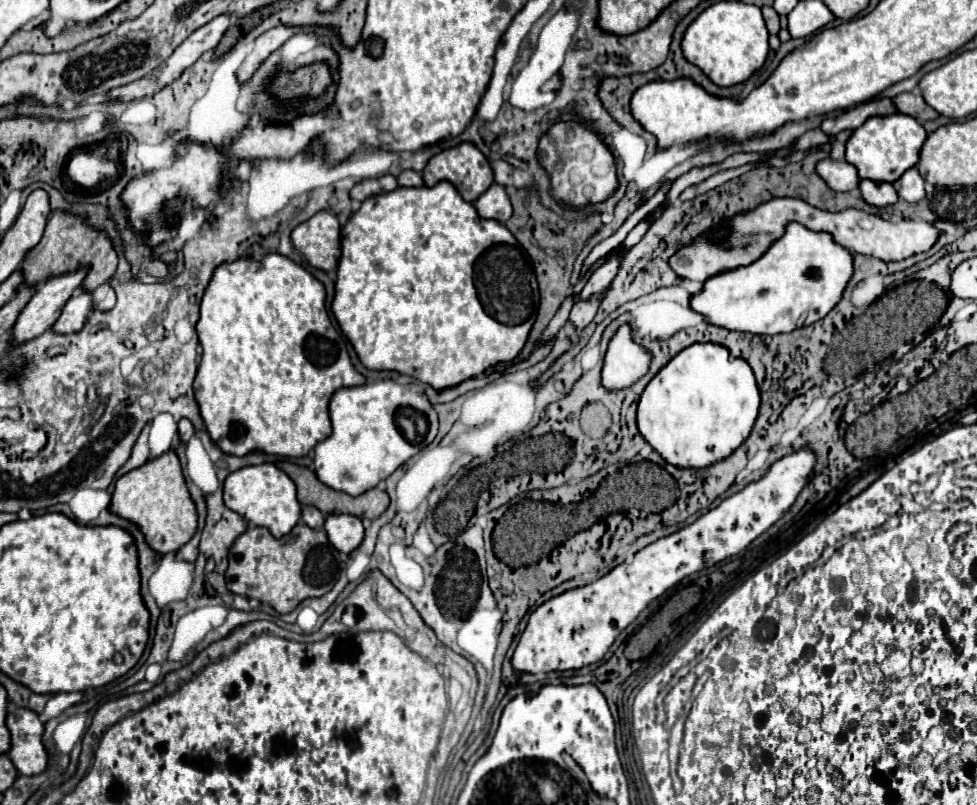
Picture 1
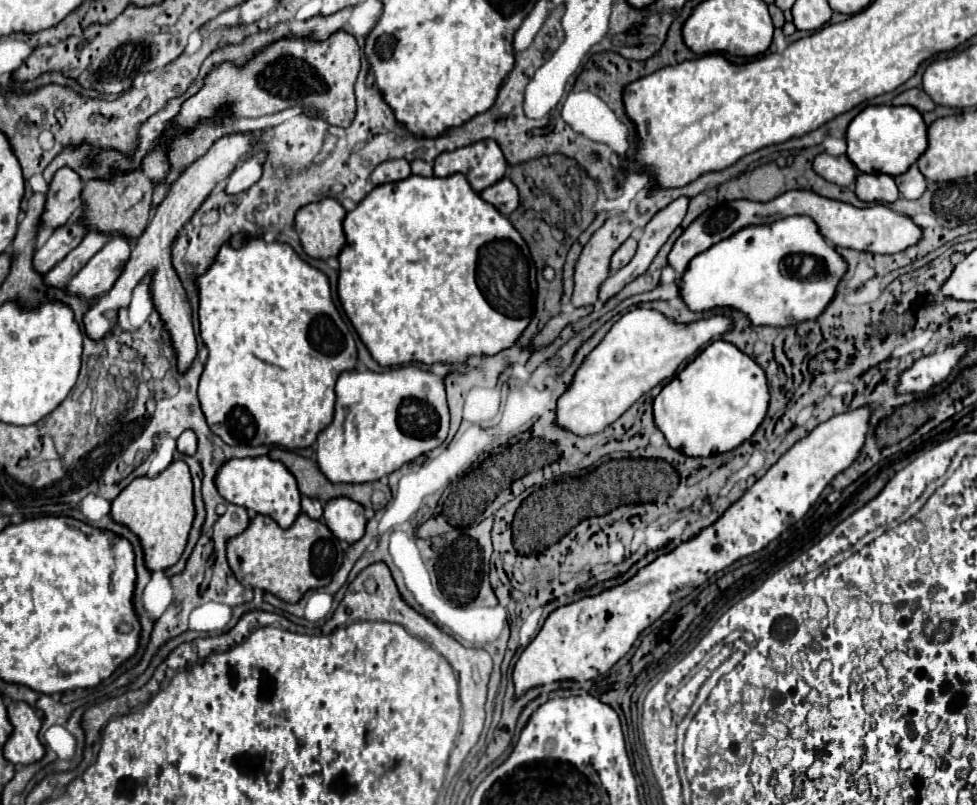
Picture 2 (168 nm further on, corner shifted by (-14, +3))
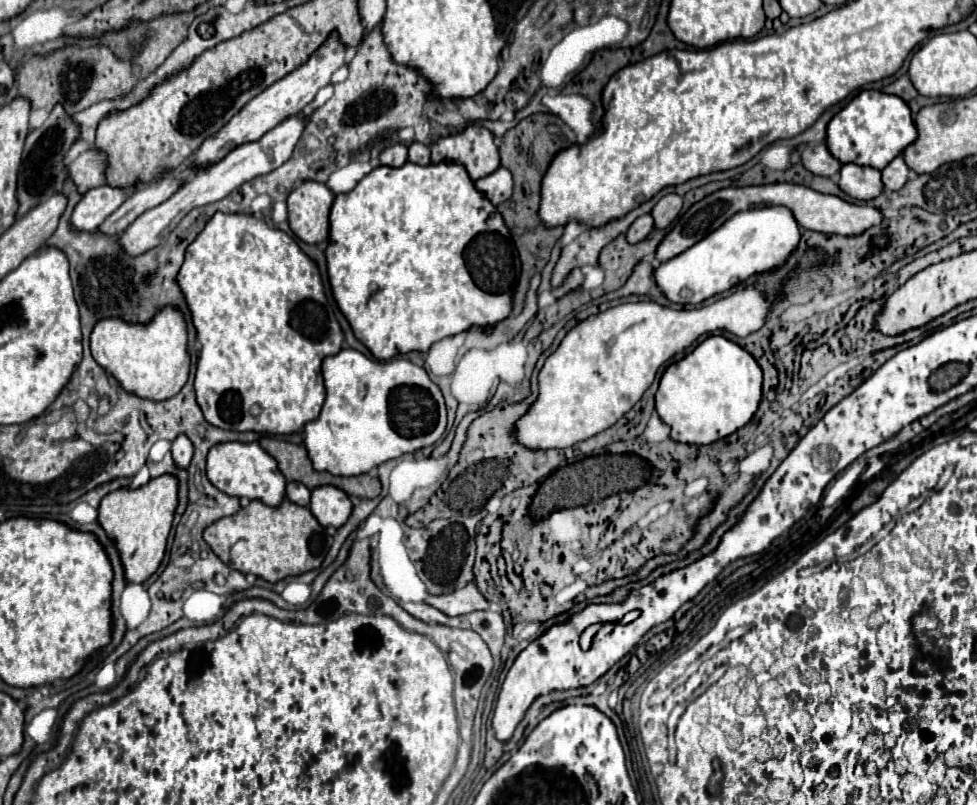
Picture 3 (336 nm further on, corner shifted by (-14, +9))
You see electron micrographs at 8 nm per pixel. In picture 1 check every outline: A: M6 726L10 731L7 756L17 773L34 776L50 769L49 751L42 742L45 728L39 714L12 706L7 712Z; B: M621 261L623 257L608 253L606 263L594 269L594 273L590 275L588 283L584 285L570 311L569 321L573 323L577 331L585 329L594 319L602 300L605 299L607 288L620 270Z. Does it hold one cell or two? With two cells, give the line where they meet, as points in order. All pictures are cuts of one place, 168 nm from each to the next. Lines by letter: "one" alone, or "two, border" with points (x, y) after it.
A: one
B: two, border (606, 290), (594, 293), (588, 298), (579, 298)

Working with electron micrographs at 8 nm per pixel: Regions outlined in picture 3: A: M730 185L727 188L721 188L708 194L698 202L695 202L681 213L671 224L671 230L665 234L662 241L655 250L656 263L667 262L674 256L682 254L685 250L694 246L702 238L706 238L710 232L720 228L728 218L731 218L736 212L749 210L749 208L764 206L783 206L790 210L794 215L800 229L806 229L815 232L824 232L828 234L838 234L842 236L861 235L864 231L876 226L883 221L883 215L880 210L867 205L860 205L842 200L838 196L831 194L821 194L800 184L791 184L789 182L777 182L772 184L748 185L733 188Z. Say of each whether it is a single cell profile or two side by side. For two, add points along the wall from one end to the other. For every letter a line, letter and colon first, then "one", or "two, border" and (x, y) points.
A: one

